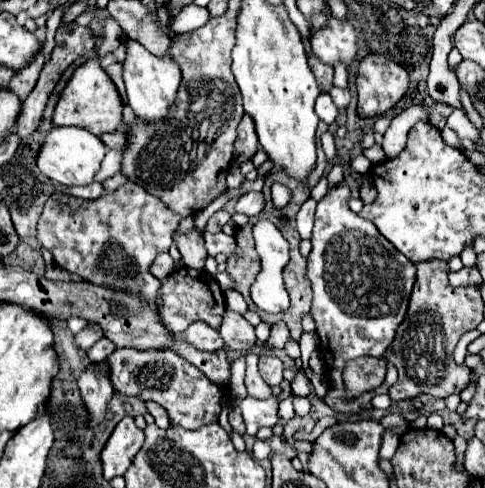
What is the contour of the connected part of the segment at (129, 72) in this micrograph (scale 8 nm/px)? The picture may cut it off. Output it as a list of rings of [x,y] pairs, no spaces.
[[[128,39],[128,55],[124,61],[124,83],[126,83],[126,95],[128,105],[146,123],[160,123],[168,119],[170,107],[176,101],[176,93],[180,87],[180,67],[170,57],[170,53],[164,53],[162,57],[152,55],[144,45]]]

